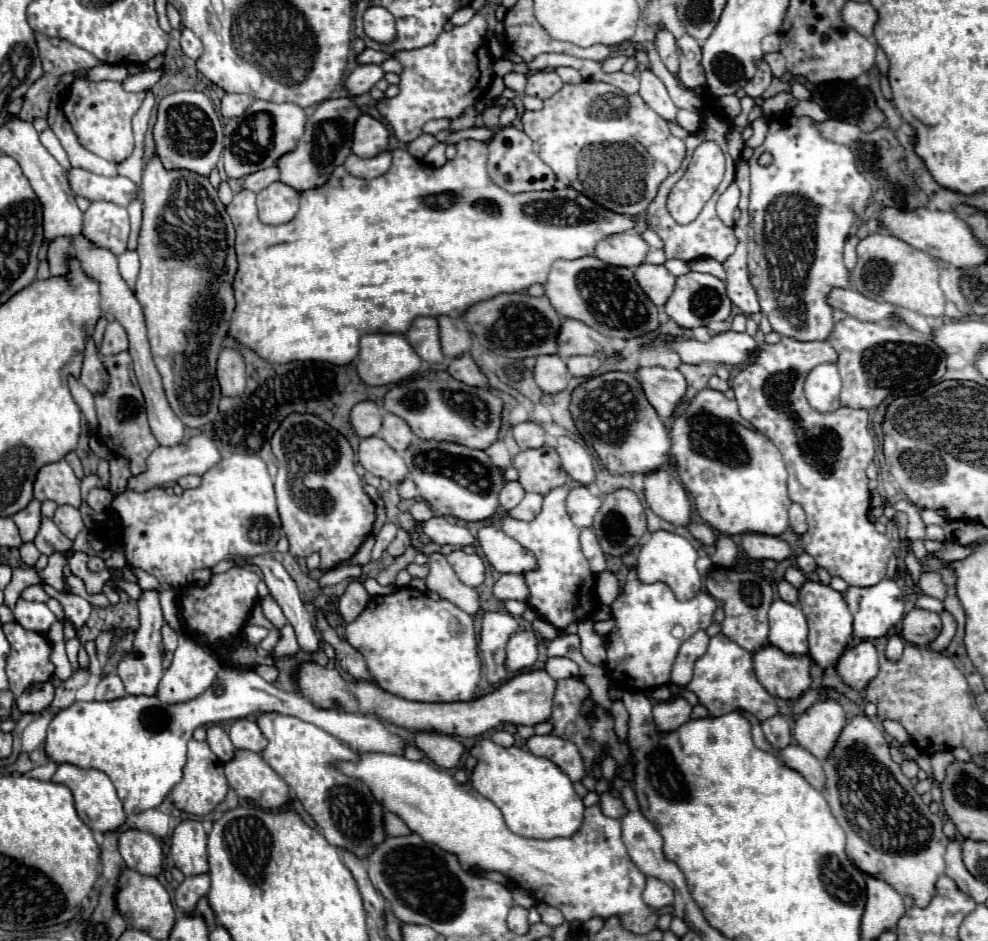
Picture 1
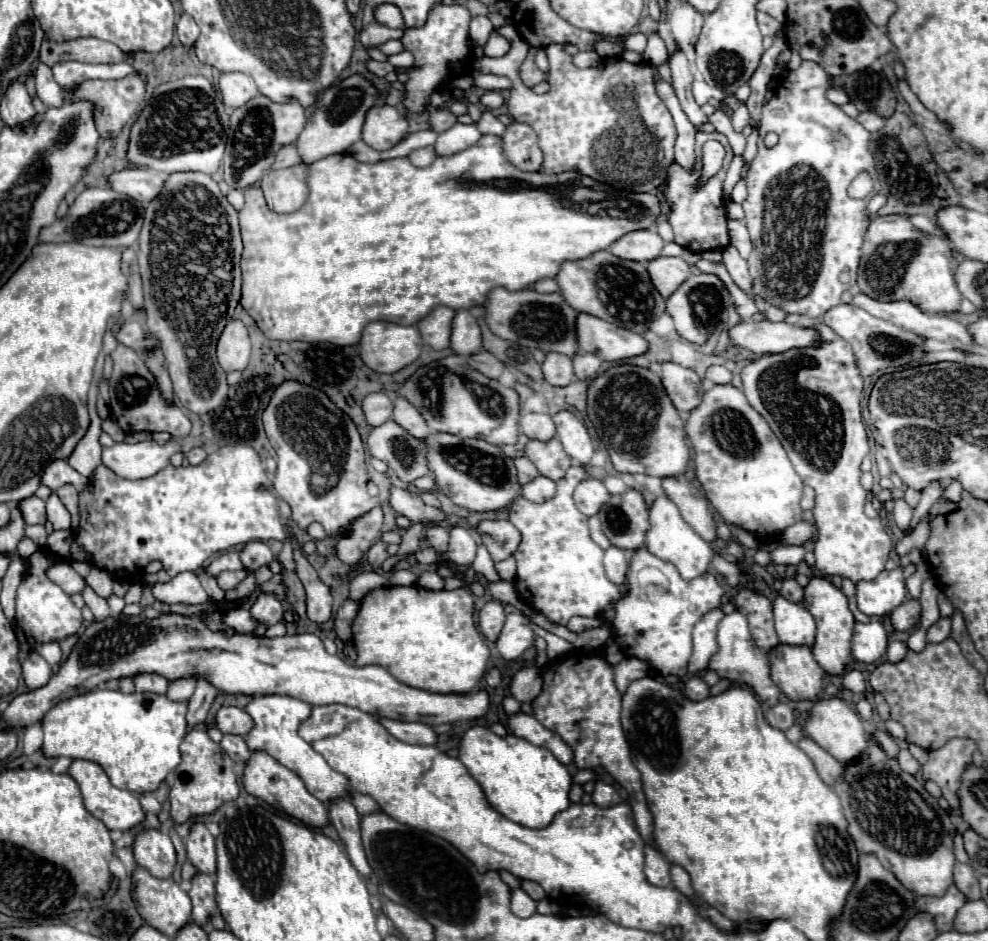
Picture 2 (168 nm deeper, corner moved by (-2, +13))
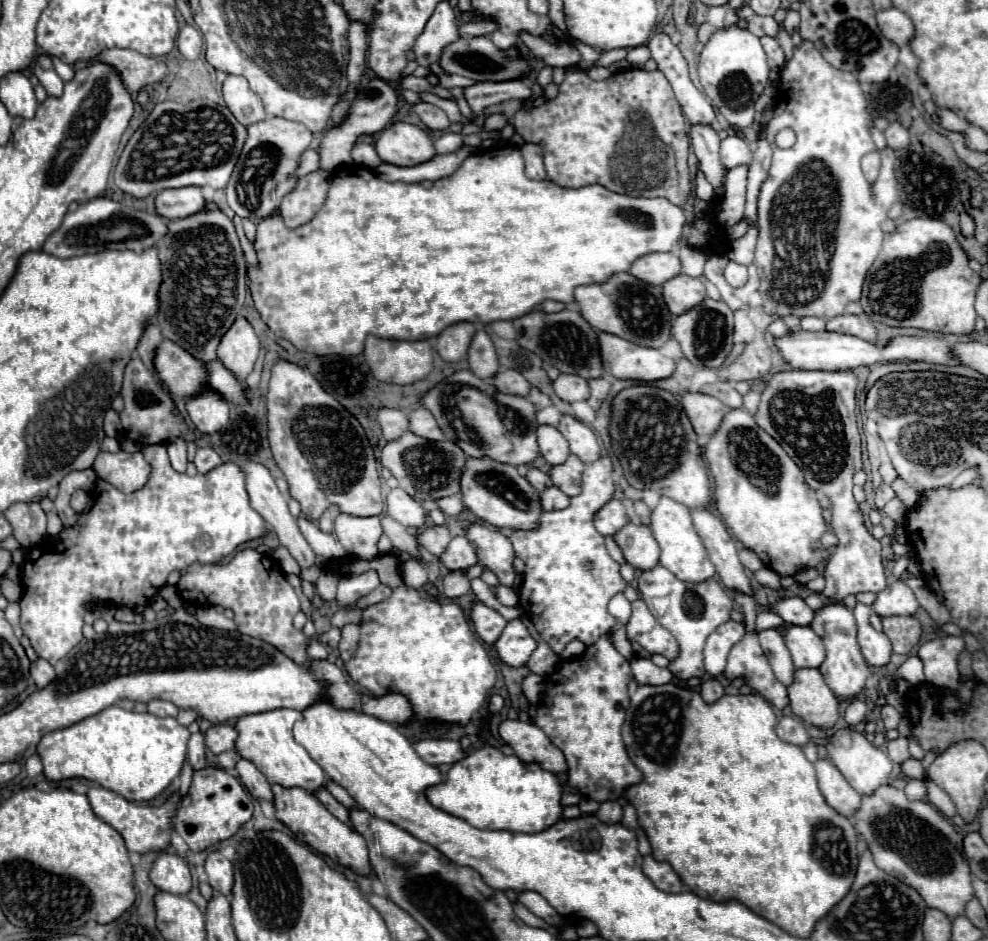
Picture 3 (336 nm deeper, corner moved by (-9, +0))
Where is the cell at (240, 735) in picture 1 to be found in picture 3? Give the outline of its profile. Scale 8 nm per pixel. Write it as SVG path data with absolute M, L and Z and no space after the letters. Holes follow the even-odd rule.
M231 723L213 725L205 731L205 747L215 755L223 751L231 751L235 747L235 739L237 739L237 731Z

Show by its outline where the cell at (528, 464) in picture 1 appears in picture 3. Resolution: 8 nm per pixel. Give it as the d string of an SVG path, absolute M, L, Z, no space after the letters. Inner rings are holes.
M571 455L565 463L551 467L551 479L553 485L561 487L561 491L565 491L565 495L575 497L581 493L581 475L585 471L585 463L581 459L577 459L575 455Z

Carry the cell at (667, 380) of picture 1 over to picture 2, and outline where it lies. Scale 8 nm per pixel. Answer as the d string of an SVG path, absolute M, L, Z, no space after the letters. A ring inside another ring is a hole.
M662 362L662 386L678 412L690 412L700 402L702 384L694 370L674 362Z

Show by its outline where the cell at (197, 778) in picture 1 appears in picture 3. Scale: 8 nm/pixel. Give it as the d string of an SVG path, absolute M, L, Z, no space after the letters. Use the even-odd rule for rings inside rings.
M205 767L193 773L189 793L185 795L179 807L173 827L191 847L191 851L205 851L207 847L233 837L251 817L253 817L253 801L239 783L239 779L231 771Z

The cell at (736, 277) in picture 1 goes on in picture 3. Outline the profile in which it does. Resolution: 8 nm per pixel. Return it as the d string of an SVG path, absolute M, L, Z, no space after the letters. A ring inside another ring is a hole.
M729 261L727 263L723 275L725 275L725 279L727 279L727 283L731 287L743 287L747 283L747 267L745 265L739 265L735 261Z

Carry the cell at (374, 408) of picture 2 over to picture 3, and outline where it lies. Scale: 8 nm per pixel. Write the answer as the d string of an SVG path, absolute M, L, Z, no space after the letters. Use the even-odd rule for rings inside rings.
M381 409L377 413L377 421L387 441L395 441L409 431L409 417L401 409Z

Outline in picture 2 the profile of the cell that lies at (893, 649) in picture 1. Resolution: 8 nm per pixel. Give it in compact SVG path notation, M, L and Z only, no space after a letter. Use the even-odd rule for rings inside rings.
M894 640L894 642L890 642L890 644L888 644L886 658L888 658L890 662L900 662L904 656L906 656L906 646L904 646L902 642Z

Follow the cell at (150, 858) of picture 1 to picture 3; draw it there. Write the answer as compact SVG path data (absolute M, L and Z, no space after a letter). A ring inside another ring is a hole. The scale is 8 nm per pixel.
M159 853L151 869L151 881L173 895L187 895L193 885L187 861L175 853Z

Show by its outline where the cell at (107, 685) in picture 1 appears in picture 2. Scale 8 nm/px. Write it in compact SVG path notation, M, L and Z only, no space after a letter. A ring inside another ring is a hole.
M118 678L118 680L108 680L108 682L104 684L104 688L110 688L110 690L120 690L120 692L134 692L132 678Z

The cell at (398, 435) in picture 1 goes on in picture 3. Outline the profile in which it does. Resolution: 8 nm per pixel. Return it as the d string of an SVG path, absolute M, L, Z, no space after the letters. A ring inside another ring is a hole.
M419 407L419 409L411 411L411 415L409 415L409 431L415 433L415 435L419 435L419 437L433 439L433 441L445 439L445 435L439 429L435 417L425 407Z

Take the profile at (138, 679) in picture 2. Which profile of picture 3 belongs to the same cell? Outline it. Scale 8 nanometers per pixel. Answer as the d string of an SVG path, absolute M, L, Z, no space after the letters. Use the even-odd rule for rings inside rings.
M153 699L153 701L149 701L147 703L147 711L151 713L151 715L157 715L157 717L177 717L177 707L173 705L173 703L169 703L169 701L161 701L161 699Z

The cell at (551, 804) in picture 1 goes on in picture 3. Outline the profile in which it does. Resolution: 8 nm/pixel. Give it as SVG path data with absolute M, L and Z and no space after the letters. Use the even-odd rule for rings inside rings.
M495 747L471 751L447 771L445 781L427 787L425 795L433 807L481 829L533 833L543 831L561 817L559 779L549 771L541 771L537 763L523 763L515 755L503 755Z

